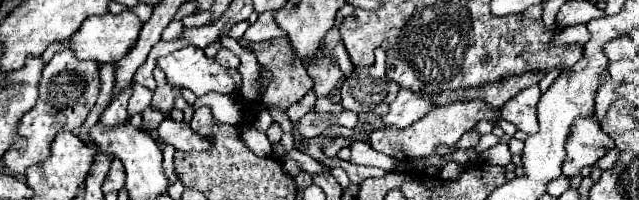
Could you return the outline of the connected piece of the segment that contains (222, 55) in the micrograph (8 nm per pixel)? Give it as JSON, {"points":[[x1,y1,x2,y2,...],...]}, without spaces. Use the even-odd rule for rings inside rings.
{"points":[[221,48,215,58,217,58,219,64,225,66,225,68,237,68,237,66,239,66,239,58,237,58,231,50,227,50,227,48]]}

